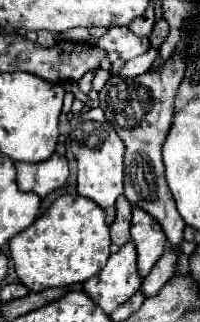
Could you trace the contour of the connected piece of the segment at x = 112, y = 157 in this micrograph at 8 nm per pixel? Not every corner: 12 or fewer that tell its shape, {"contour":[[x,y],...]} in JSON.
{"contour":[[101,108],[71,120],[77,192],[113,222],[125,144]]}

